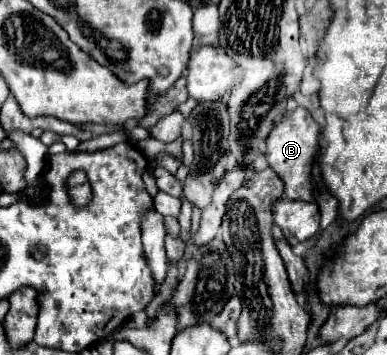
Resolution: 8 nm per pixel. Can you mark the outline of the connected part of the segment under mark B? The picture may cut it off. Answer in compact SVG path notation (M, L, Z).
M298 107L294 111L286 111L282 119L276 123L276 127L268 133L266 139L266 159L268 165L278 173L278 177L284 181L286 191L284 195L288 199L300 199L300 201L316 201L316 195L312 195L312 189L316 189L314 183L314 155L320 147L320 125L312 119L310 111L304 107Z

